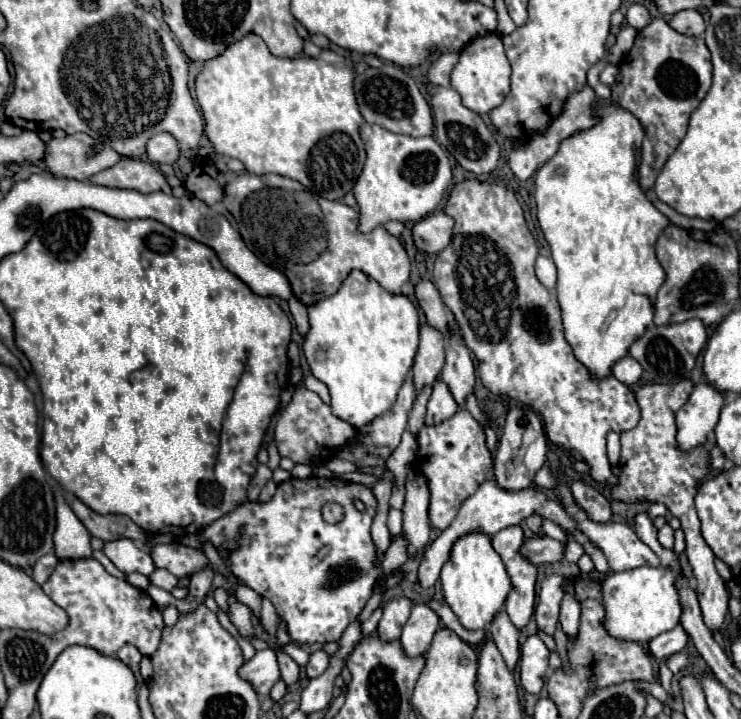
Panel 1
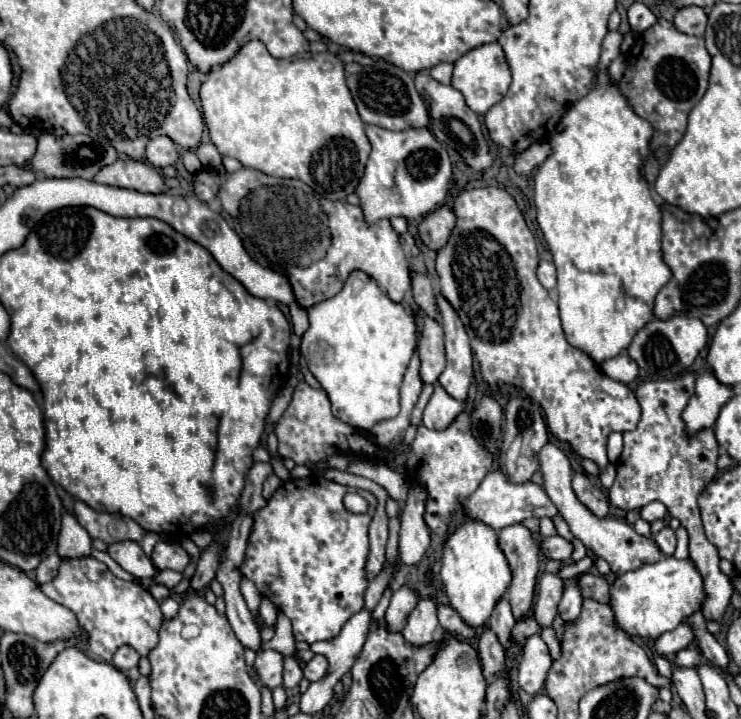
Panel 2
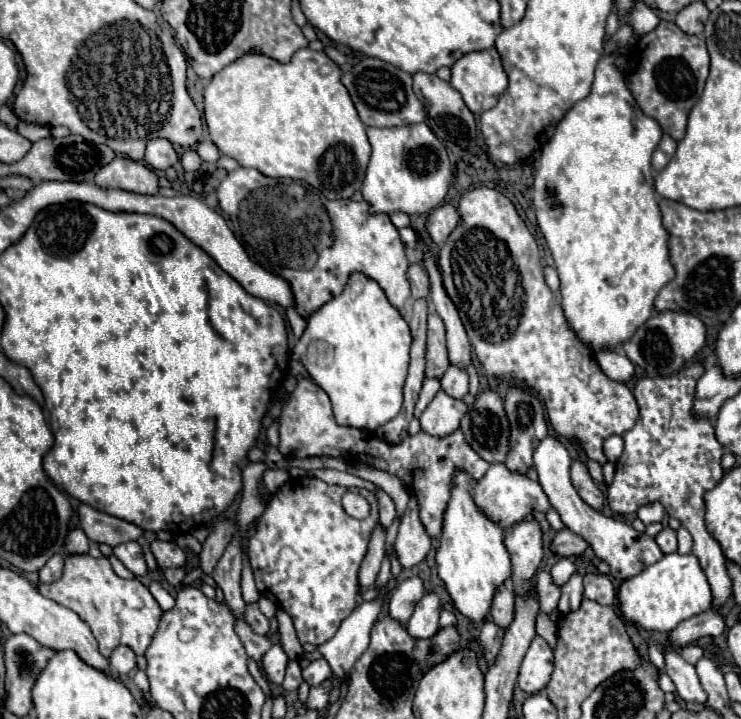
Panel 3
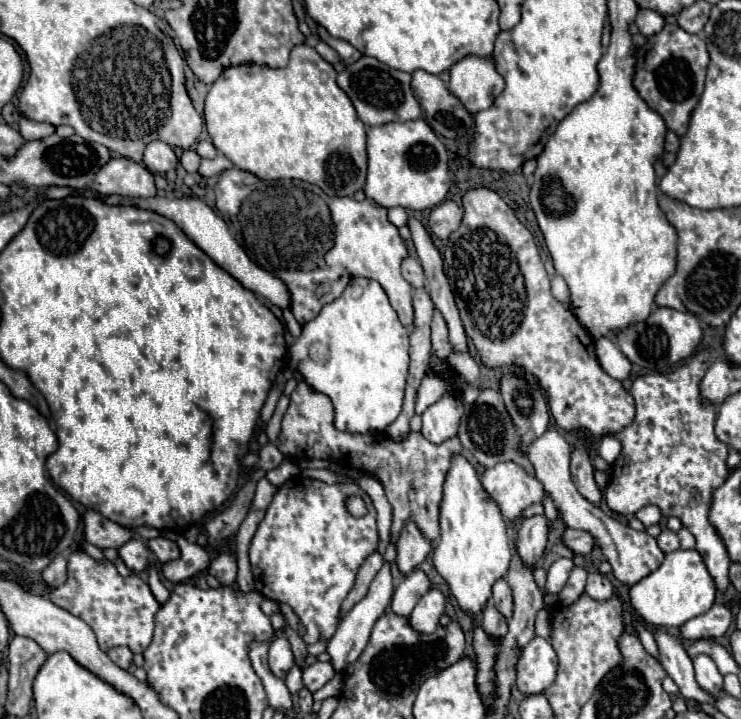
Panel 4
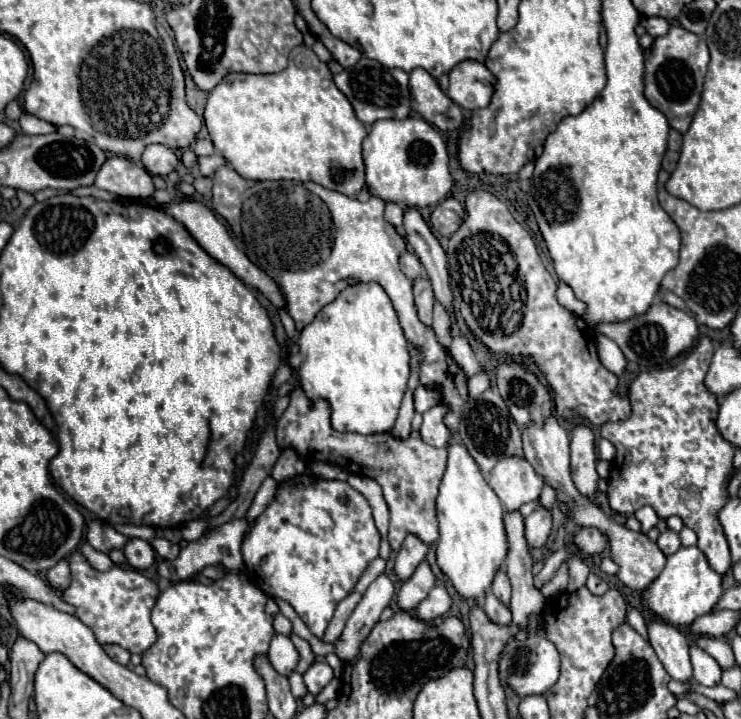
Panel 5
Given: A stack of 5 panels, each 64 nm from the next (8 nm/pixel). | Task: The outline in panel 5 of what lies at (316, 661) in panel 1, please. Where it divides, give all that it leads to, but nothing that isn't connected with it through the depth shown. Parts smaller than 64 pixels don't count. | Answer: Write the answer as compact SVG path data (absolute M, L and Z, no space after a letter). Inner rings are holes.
M314 662L306 672L304 672L304 684L310 694L318 694L330 680L334 672L326 662Z

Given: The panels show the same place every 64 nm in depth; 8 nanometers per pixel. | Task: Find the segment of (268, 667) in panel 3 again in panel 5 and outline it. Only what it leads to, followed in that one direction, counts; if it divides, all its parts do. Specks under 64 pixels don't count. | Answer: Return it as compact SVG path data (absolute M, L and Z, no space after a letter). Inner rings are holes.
M276 634L270 642L270 650L268 650L268 660L272 664L272 668L282 674L282 676L288 676L294 668L296 668L296 662L298 662L298 652L294 648L294 644L290 642L288 636L282 636L282 634Z

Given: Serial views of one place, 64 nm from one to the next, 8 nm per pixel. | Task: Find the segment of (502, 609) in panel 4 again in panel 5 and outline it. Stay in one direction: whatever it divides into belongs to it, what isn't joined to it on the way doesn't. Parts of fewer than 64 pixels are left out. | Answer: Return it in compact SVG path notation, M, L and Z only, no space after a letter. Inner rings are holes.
M498 570L496 578L492 582L492 592L504 606L510 604L510 582L508 582L508 576L504 570Z

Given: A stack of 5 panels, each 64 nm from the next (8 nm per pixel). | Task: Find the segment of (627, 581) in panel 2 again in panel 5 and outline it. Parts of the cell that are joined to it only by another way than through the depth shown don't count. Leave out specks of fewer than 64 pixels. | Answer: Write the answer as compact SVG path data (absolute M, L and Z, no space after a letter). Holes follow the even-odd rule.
M696 546L680 548L678 552L668 556L660 576L648 588L644 588L640 596L646 616L654 620L664 620L672 626L682 626L690 624L702 614L708 614L716 606L722 596L722 576L708 566L706 556Z

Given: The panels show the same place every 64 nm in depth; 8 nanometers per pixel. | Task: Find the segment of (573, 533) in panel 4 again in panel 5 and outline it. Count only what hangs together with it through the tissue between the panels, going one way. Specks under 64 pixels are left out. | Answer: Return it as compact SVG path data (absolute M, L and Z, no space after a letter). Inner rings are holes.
M580 528L580 532L572 536L572 544L584 554L598 554L606 548L606 538L596 528Z

